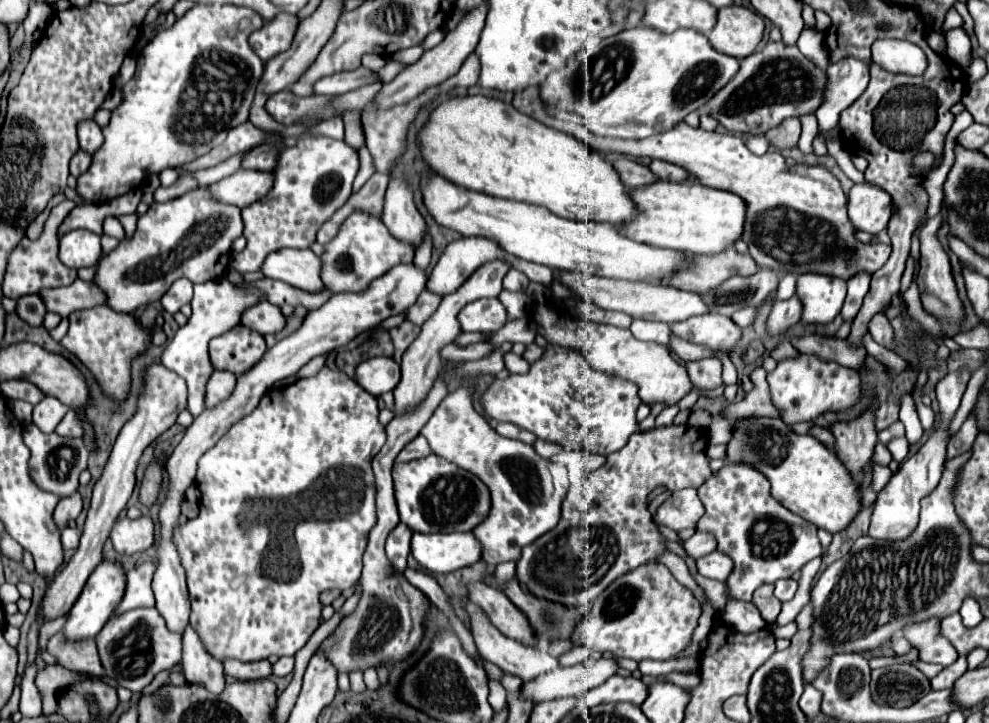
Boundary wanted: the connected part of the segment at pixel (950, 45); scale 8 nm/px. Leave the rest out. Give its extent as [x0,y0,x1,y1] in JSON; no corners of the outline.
[945,28,971,64]

